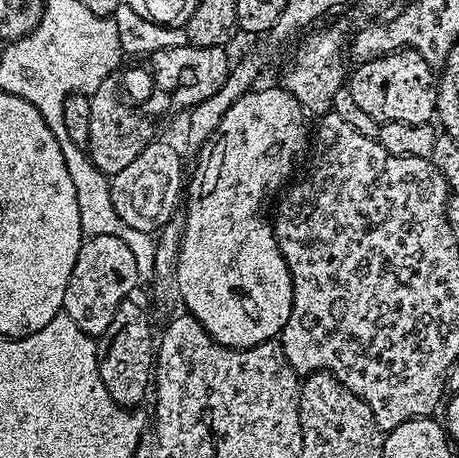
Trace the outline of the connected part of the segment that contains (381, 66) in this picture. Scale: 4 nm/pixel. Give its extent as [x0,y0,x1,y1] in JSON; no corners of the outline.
[346,49,436,125]

